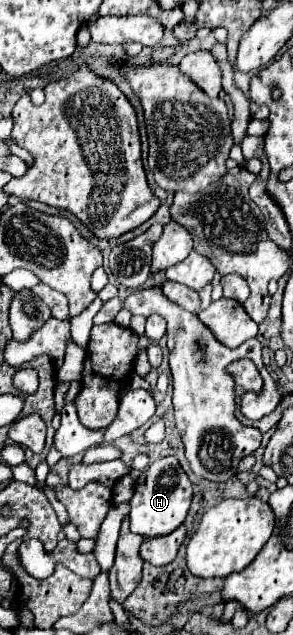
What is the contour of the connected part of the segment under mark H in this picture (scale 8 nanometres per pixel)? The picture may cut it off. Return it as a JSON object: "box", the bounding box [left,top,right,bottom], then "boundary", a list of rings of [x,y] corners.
{"box":[130,457,192,537],"boundary":[[[176,457],[156,459],[136,483],[136,493],[130,501],[130,531],[142,537],[162,537],[180,527],[186,519],[192,501],[192,483],[178,465]]]}

